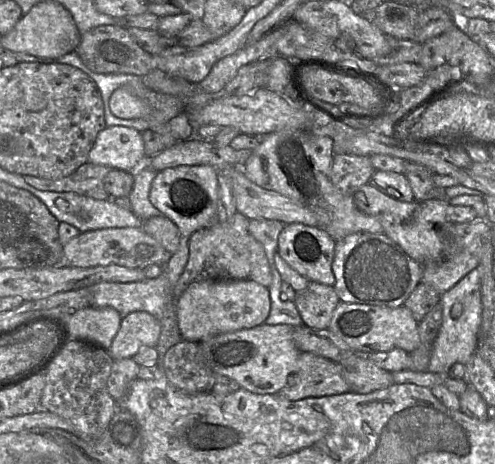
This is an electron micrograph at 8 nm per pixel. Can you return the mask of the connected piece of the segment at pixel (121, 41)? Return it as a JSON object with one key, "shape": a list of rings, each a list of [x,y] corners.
{"shape":[[[115,24],[98,26],[81,34],[75,51],[90,70],[100,74],[133,74],[142,77],[154,70],[154,56],[133,40],[127,28]]]}

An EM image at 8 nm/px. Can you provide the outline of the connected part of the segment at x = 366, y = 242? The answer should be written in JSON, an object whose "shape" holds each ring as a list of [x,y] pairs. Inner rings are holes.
{"shape":[[[358,232],[336,241],[332,272],[340,301],[397,308],[421,282],[423,266],[385,233]]]}

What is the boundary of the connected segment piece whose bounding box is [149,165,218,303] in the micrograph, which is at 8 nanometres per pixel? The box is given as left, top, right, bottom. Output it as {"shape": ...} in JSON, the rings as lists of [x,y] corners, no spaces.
{"shape":[[[178,166],[157,173],[150,190],[151,204],[163,216],[170,219],[179,229],[180,242],[178,250],[172,254],[165,265],[165,273],[171,287],[171,302],[175,303],[174,286],[183,273],[189,256],[189,238],[197,230],[212,226],[217,212],[218,170],[212,166]]]}

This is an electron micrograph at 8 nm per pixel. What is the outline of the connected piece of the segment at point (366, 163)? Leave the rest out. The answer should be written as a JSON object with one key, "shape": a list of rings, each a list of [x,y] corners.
{"shape":[[[349,154],[334,155],[331,166],[331,182],[344,195],[352,196],[367,184],[375,169],[370,156]]]}

